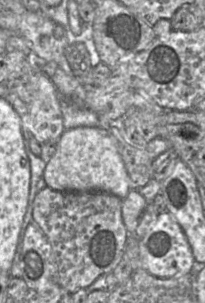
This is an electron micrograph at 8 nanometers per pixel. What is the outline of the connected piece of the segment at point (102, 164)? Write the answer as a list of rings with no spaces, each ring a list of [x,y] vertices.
[[[99,127],[65,130],[57,141],[54,155],[46,162],[43,179],[55,191],[105,192],[121,199],[132,189],[124,162],[111,135]]]

